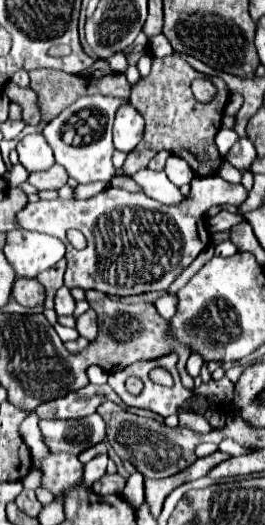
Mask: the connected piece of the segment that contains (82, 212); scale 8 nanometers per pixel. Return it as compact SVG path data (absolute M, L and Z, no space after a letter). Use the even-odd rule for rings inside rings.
M208 175L208 177L198 177L192 179L190 183L190 193L186 195L184 201L178 205L164 205L154 199L150 199L144 193L130 193L124 189L108 187L102 193L90 197L90 199L54 199L54 201L38 201L38 203L28 203L20 213L18 213L18 223L24 229L30 231L40 231L58 237L66 245L66 273L64 273L64 287L80 287L80 289L98 289L106 295L116 295L116 297L126 297L126 295L138 295L146 291L160 291L168 289L170 283L198 257L198 253L208 247L208 229L206 229L206 211L216 205L234 205L240 207L248 197L248 191L242 185L232 185L226 183L218 175ZM68 229L80 229L88 241L84 251L76 251L74 247L68 247L64 231Z

